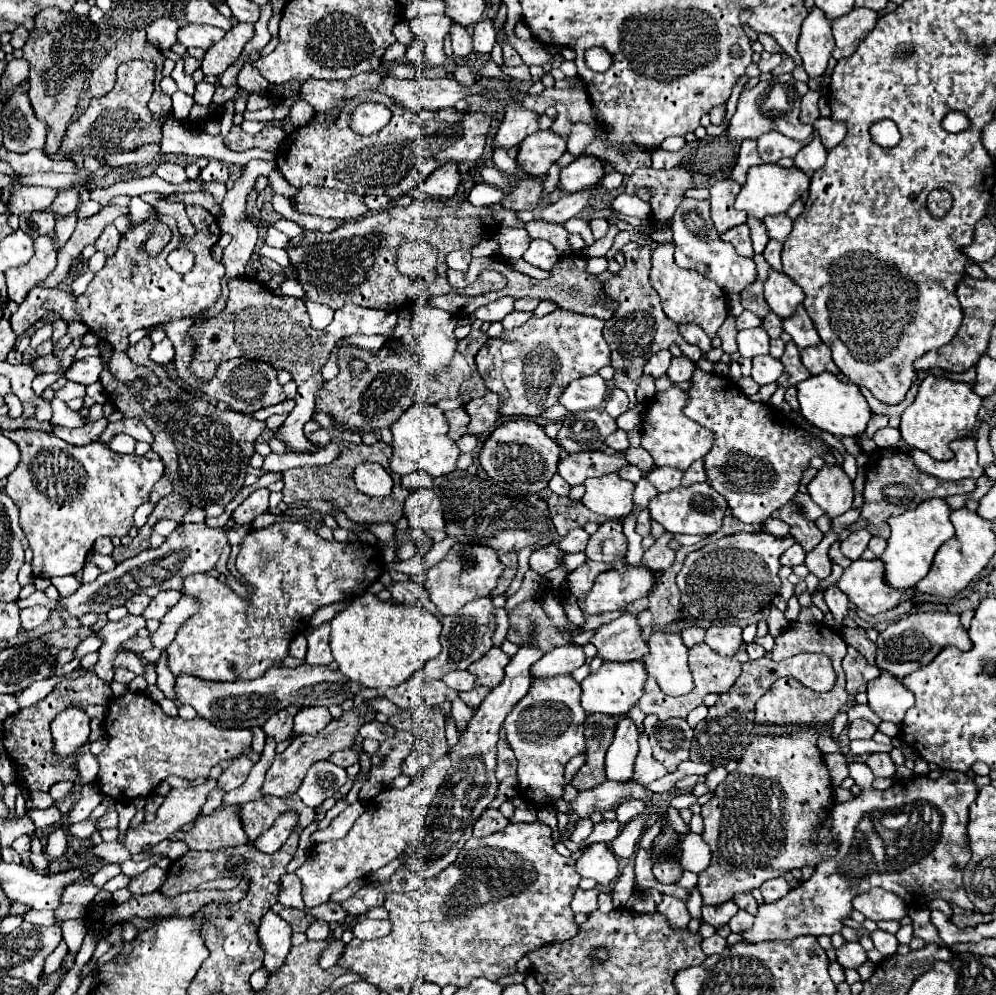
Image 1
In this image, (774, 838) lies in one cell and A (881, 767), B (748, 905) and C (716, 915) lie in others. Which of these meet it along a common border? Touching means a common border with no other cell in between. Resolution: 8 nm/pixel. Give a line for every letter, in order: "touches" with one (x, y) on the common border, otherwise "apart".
A: apart
B: touches (739, 893)
C: touches (718, 905)

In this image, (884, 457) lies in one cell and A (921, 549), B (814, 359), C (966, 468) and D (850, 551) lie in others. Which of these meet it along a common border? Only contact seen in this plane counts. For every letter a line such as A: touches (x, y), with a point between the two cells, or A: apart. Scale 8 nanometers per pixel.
A: touches (907, 510)
B: apart
C: touches (933, 475)
D: touches (864, 528)

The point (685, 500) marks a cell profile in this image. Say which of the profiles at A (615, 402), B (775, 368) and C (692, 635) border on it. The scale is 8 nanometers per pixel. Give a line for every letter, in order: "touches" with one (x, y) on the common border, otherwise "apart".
A: apart
B: apart
C: apart

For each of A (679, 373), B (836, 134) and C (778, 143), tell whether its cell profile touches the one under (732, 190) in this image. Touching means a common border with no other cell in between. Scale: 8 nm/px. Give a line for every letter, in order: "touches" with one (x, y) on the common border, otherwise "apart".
A: apart
B: apart
C: apart

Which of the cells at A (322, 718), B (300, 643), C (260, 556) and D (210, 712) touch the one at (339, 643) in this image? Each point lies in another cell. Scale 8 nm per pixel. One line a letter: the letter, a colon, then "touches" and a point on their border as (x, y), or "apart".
A: apart
B: apart
C: touches (361, 595)
D: touches (349, 679)

